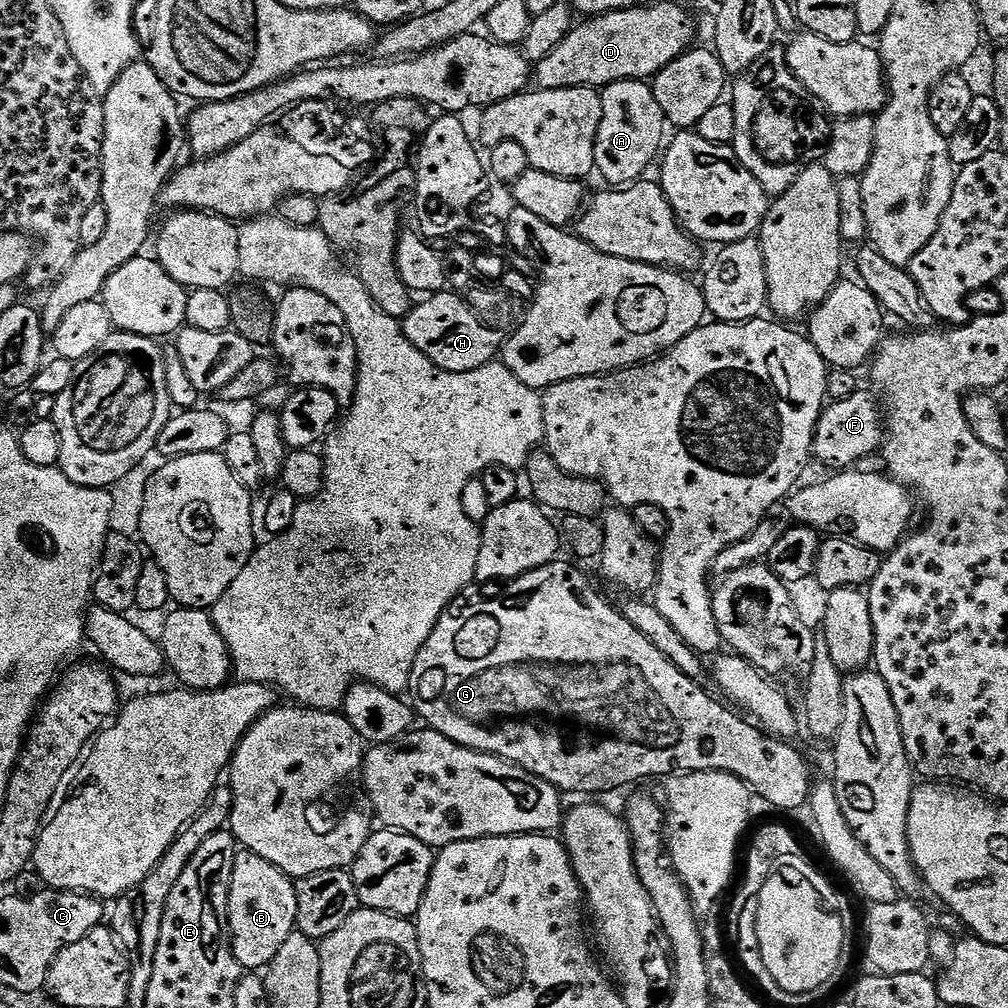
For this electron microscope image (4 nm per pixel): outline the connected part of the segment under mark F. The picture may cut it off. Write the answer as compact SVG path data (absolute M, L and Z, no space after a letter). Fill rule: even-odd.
M857 390L852 396L829 403L820 413L812 439L812 456L828 470L848 470L871 452L879 453L886 439L886 420L881 405L871 391Z

